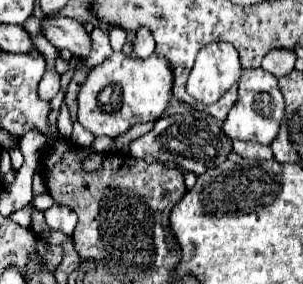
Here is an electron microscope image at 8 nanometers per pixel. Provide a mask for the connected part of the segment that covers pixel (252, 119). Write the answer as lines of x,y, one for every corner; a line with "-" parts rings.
251,68
251,70
241,72
237,86
239,86
239,98
223,122
223,132
231,140
271,144
271,140
275,140
275,136
279,132
279,124
285,116
285,100
277,86
277,80
271,74
267,74
263,68

